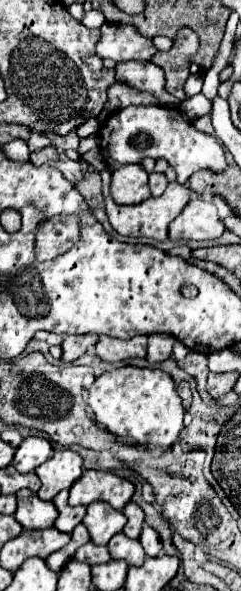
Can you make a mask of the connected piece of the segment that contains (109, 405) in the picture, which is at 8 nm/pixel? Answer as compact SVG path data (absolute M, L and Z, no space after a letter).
M132 365L102 373L88 389L88 405L96 413L96 423L120 439L132 439L154 457L168 451L182 431L184 407L170 375L160 369L138 369Z

